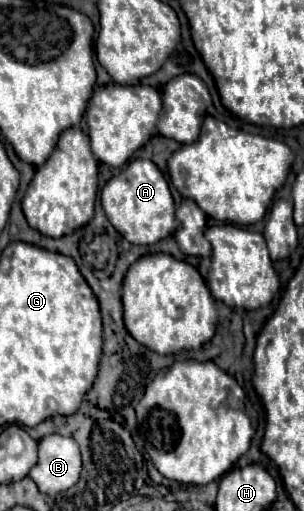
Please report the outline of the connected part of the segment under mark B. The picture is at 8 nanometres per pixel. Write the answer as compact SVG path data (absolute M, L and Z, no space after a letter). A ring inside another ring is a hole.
M49 434L38 442L38 462L29 476L41 492L57 494L71 488L81 474L81 452L73 438Z

